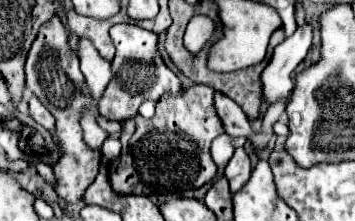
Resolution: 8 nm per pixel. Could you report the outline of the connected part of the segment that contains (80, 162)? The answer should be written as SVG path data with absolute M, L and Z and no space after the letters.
M58 16L48 20L40 28L36 40L32 42L32 48L26 58L26 86L56 118L56 136L58 136L58 142L62 144L62 158L54 166L54 176L56 176L54 190L66 202L76 202L84 196L86 188L94 182L100 168L102 150L90 148L82 138L80 120L82 120L82 112L92 106L92 96L86 86L84 74L80 72L78 56L72 52L68 44L68 30L64 28Z

